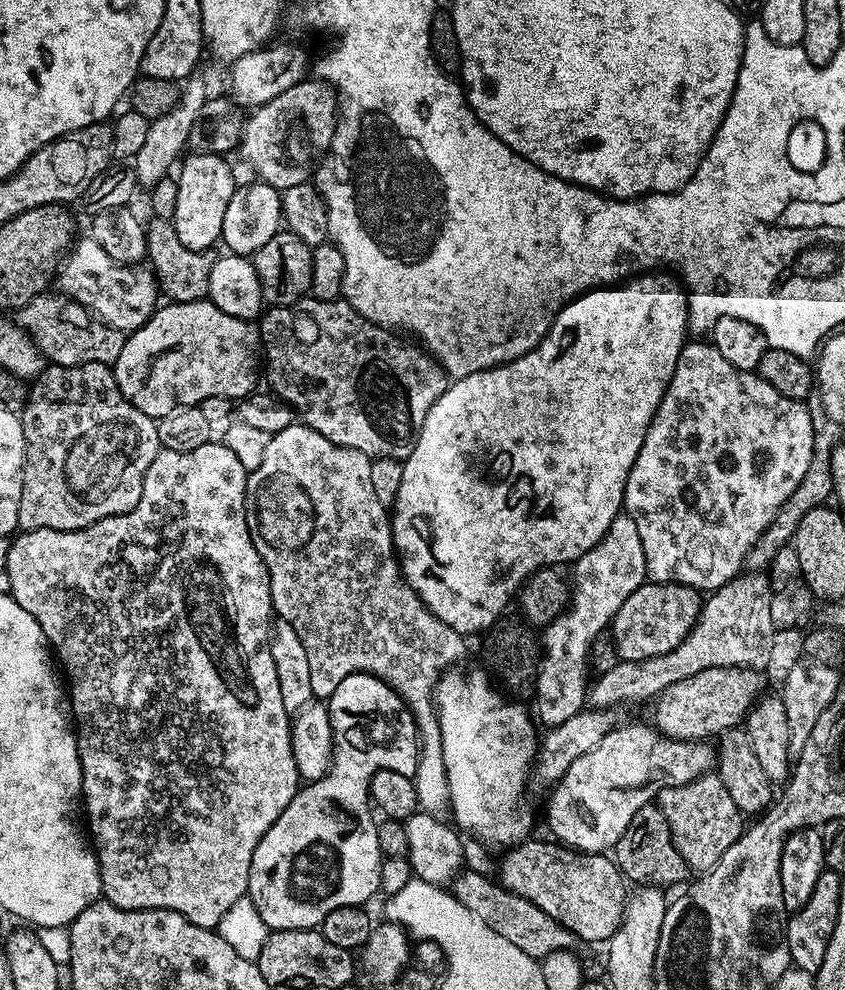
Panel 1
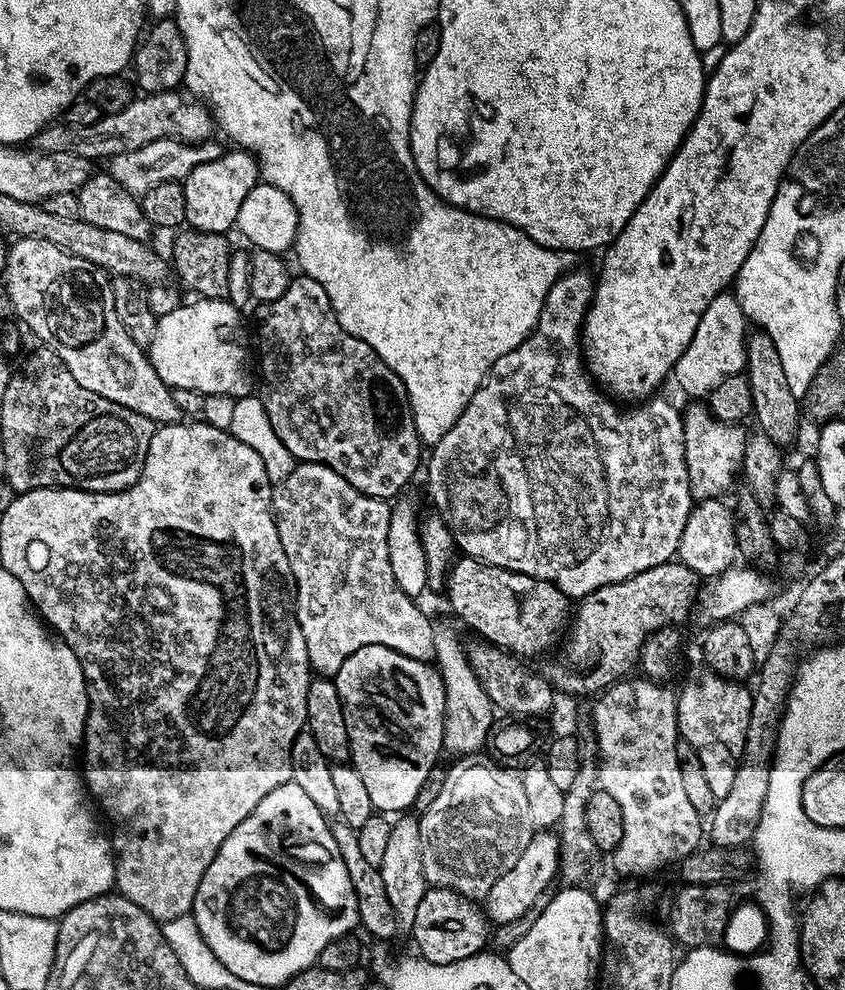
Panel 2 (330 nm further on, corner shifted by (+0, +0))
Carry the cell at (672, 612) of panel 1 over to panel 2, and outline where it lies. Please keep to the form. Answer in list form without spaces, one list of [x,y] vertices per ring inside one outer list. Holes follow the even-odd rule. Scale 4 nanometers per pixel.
[[[461,555],[449,567],[446,573],[447,596],[453,614],[466,627],[473,628],[481,641],[516,658],[540,656],[552,647],[555,649],[570,624],[569,597],[558,590],[553,581],[483,564],[472,556]]]

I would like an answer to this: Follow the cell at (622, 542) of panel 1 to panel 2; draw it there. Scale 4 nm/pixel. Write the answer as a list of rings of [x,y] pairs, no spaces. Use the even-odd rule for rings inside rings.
[[[576,271],[565,272],[556,279],[554,286],[550,286],[550,294],[546,294],[546,302],[534,330],[518,347],[510,350],[510,354],[502,354],[502,358],[494,362],[488,377],[472,395],[466,410],[462,410],[458,422],[454,422],[454,426],[442,434],[437,444],[431,445],[429,452],[432,453],[426,456],[428,496],[463,555],[472,556],[483,564],[530,574],[539,580],[551,580],[569,598],[583,598],[602,586],[642,574],[642,570],[650,570],[650,566],[669,563],[677,555],[679,539],[694,505],[684,458],[684,419],[681,409],[663,400],[660,394],[635,406],[621,406],[594,383],[582,355],[582,329],[596,285],[593,273]]]

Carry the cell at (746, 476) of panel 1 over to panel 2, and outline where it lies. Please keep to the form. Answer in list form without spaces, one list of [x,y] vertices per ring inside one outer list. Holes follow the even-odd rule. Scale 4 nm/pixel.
[[[692,402],[689,404],[692,405],[688,409],[685,407],[682,412],[684,419],[684,458],[688,471],[688,485],[697,501],[717,499],[723,497],[723,492],[735,482],[736,476],[738,480],[741,475],[743,451],[746,450],[749,433],[747,431],[743,432],[740,429],[743,427],[739,423],[728,424],[725,420],[720,420],[703,403]]]

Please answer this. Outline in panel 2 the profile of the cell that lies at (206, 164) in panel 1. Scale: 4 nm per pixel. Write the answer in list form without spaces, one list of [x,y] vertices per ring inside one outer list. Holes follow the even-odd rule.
[[[224,150],[213,161],[202,162],[189,172],[182,181],[184,186],[184,209],[189,229],[198,232],[231,233],[240,218],[242,202],[256,185],[261,183],[260,165],[247,150]]]

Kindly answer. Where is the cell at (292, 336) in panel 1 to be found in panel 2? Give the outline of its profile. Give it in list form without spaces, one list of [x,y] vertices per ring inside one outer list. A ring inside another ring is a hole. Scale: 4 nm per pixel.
[[[303,274],[297,275],[297,277],[297,280],[296,277],[289,279],[286,294],[282,294],[282,298],[271,301],[267,305],[268,313],[261,318],[260,325],[256,328],[256,336],[260,339],[258,372],[259,375],[260,372],[264,375],[262,399],[266,406],[266,414],[270,418],[270,426],[274,426],[274,434],[278,434],[278,438],[282,438],[282,446],[286,446],[286,450],[290,450],[293,461],[326,466],[330,470],[342,474],[342,478],[346,478],[346,482],[350,482],[350,486],[354,486],[354,490],[385,502],[391,501],[403,493],[400,491],[411,482],[416,467],[419,464],[421,467],[422,464],[422,452],[420,456],[422,445],[414,426],[406,386],[402,386],[402,378],[398,378],[398,374],[394,374],[394,370],[390,370],[390,366],[386,366],[386,362],[382,362],[382,358],[378,358],[378,354],[374,354],[374,350],[370,350],[370,346],[366,346],[366,342],[362,342],[362,338],[354,338],[354,334],[342,330],[342,326],[330,306],[330,298],[326,294],[326,290],[322,290],[322,282]]]

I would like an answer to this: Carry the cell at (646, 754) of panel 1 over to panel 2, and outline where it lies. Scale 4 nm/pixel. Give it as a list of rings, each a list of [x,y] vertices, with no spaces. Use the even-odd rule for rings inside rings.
[[[537,831],[522,850],[522,858],[494,882],[486,897],[486,915],[493,925],[502,925],[522,918],[537,900],[549,891],[548,883],[557,879],[560,870],[560,838],[555,831]]]

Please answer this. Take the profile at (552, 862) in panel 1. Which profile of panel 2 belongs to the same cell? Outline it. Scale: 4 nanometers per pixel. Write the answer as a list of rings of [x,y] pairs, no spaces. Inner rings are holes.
[[[429,887],[422,902],[418,902],[410,931],[419,959],[435,964],[449,964],[485,951],[490,940],[490,921],[485,909],[477,901],[469,900],[467,896],[449,888]]]

